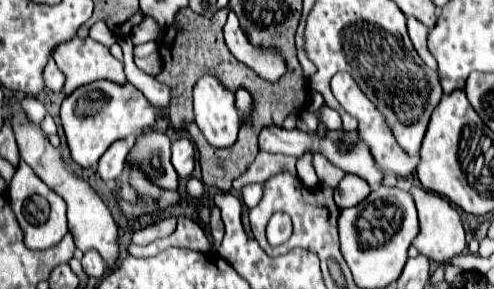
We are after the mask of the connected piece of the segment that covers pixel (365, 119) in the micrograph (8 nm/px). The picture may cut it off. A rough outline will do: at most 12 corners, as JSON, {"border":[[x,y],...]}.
{"border":[[348,72],[332,78],[334,98],[360,122],[378,168],[402,178],[420,158],[396,144],[382,114]]}

